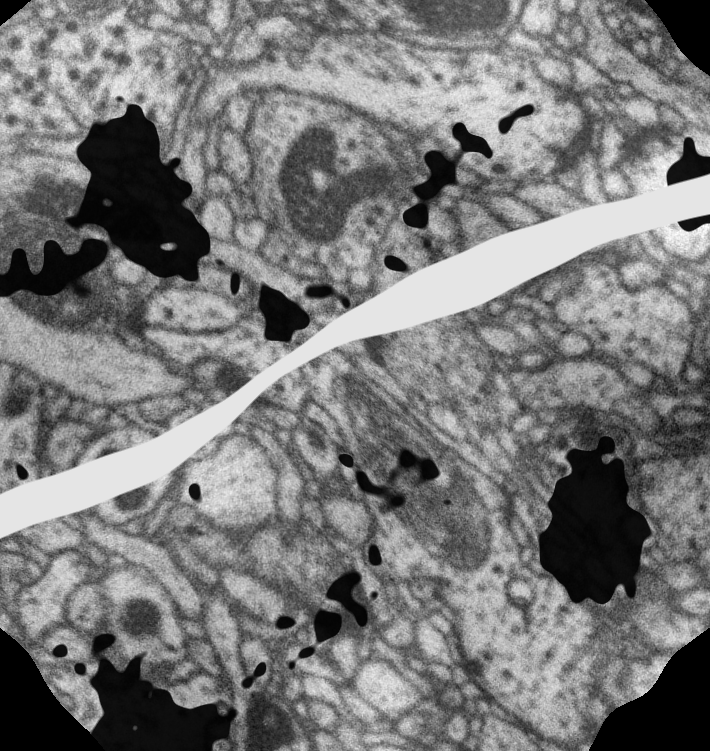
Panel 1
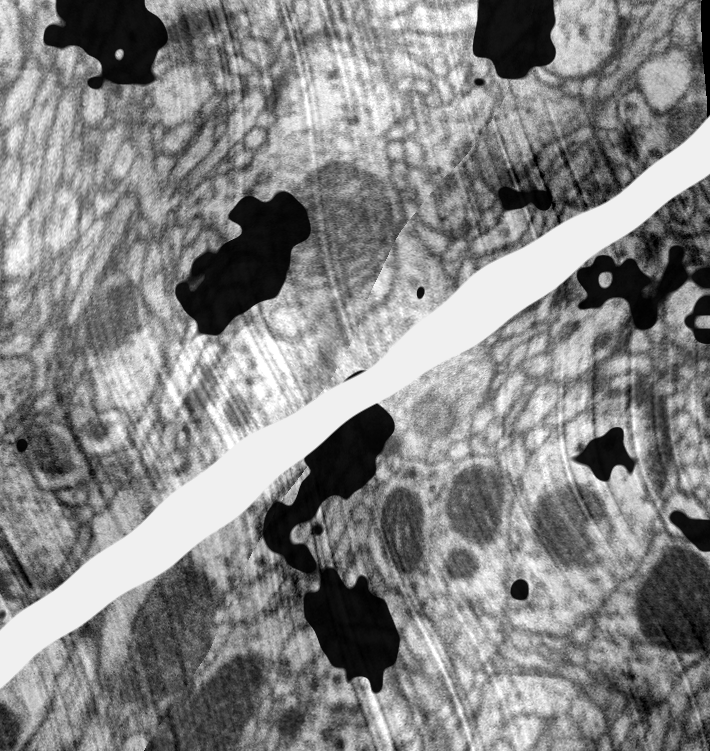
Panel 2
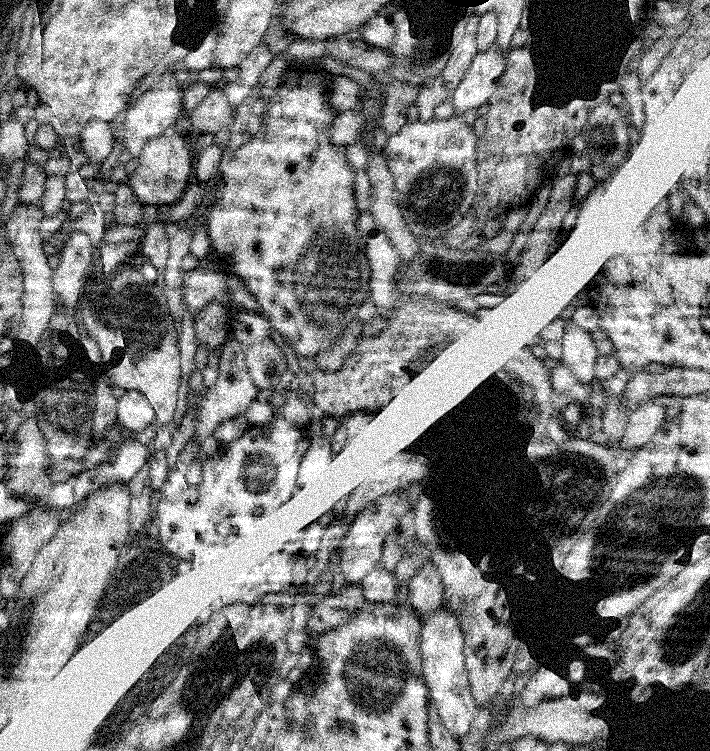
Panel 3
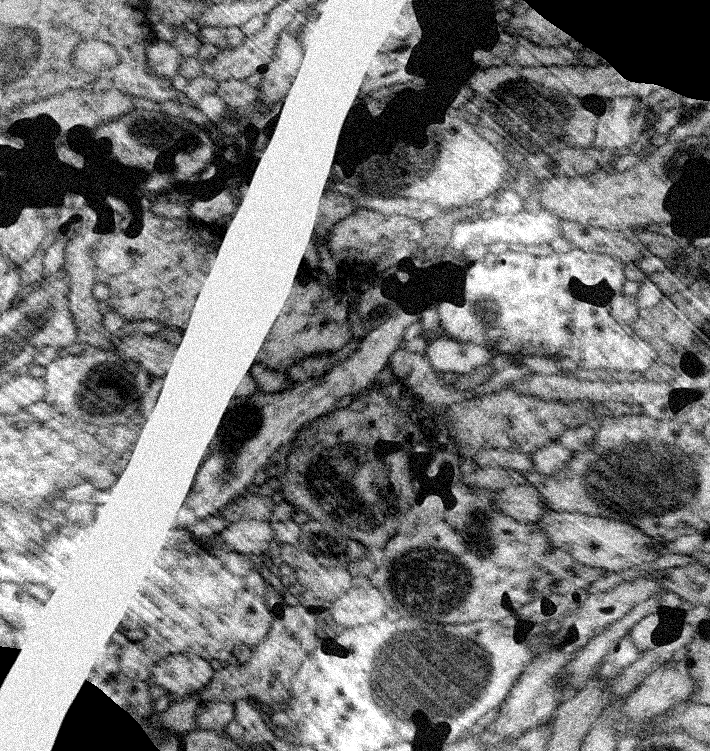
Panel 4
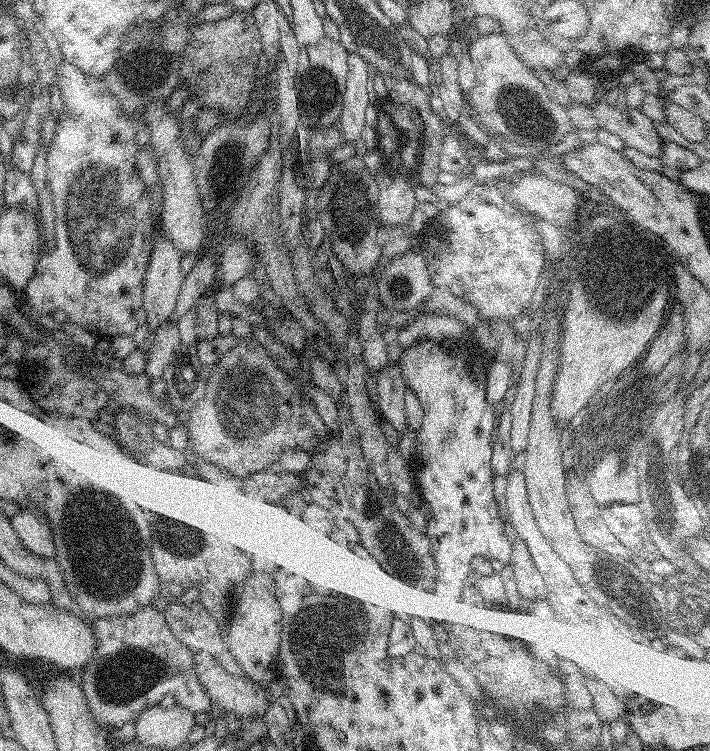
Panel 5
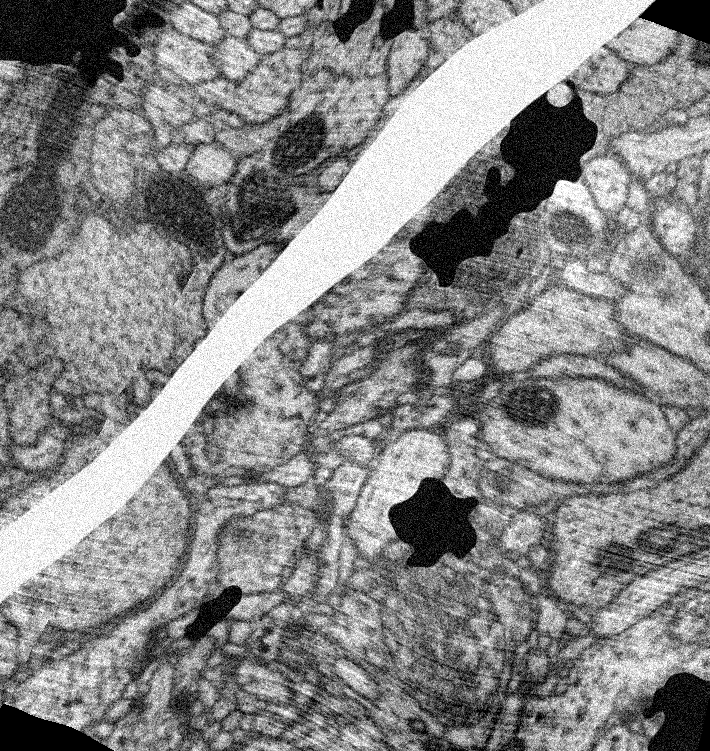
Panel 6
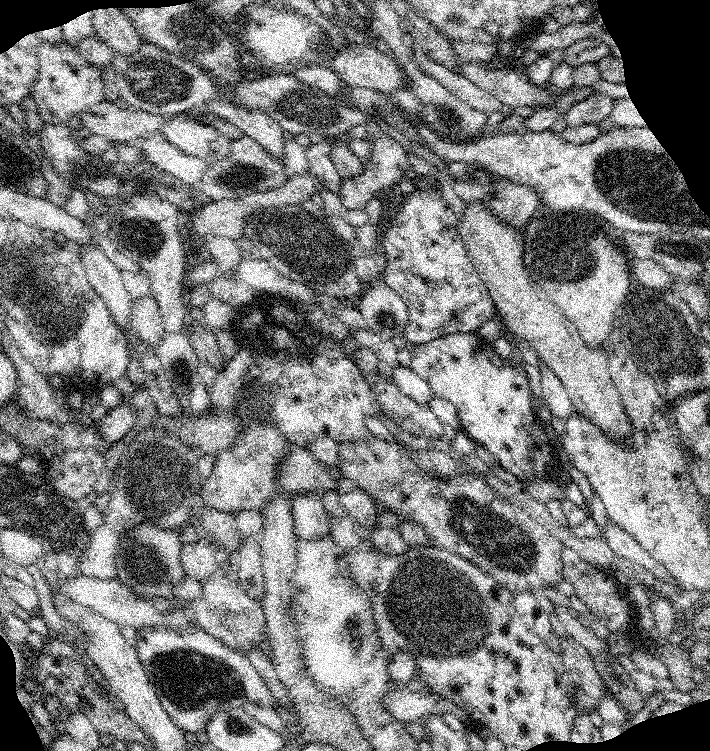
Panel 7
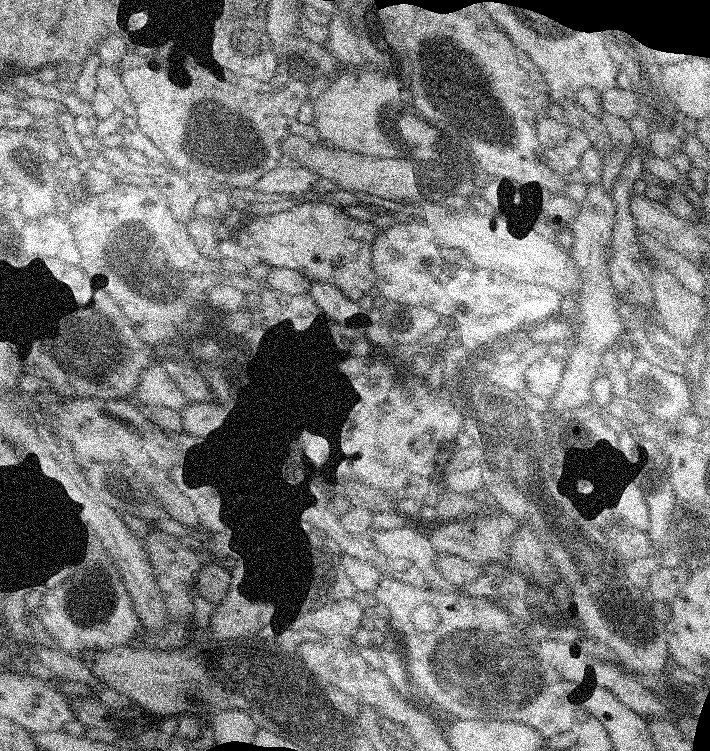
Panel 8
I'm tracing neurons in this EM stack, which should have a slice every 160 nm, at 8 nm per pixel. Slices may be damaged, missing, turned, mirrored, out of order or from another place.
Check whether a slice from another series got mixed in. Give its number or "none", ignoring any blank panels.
6

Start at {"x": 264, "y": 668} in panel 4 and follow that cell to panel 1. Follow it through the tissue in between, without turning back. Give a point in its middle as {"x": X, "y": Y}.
{"x": 480, "y": 232}

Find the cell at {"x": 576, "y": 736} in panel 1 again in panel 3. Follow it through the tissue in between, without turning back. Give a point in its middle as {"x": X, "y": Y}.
{"x": 285, "y": 228}

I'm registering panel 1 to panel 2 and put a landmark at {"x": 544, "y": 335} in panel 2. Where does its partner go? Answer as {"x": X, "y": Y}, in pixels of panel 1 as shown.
{"x": 555, "y": 327}

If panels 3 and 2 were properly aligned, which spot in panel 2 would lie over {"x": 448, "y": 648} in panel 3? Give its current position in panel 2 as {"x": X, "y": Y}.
{"x": 435, "y": 635}

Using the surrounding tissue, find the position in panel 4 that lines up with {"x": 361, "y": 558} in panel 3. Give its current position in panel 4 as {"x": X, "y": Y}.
{"x": 539, "y": 428}

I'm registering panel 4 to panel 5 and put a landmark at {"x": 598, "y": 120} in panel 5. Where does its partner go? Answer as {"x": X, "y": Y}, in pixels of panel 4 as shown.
{"x": 187, "y": 88}

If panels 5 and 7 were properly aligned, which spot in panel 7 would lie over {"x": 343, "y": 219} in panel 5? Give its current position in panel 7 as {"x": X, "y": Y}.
{"x": 313, "y": 268}

